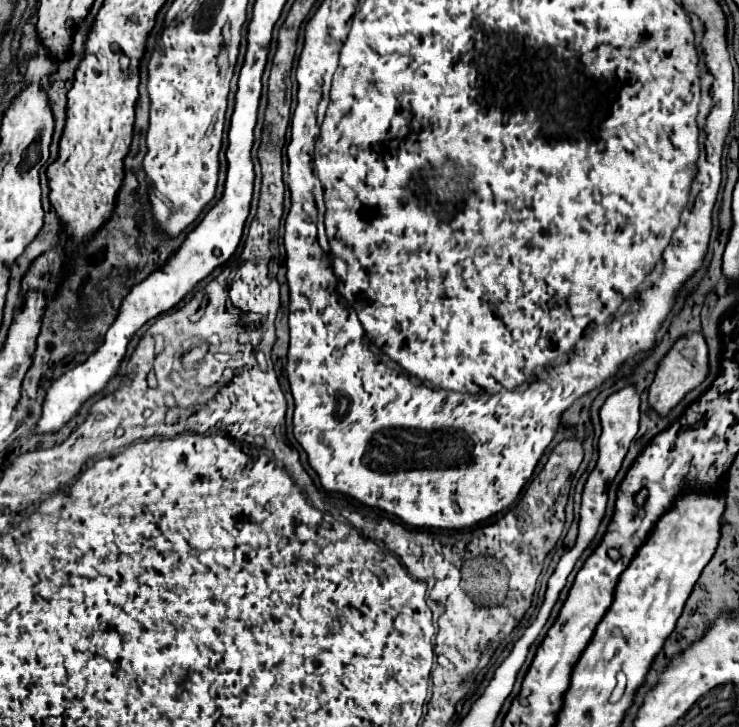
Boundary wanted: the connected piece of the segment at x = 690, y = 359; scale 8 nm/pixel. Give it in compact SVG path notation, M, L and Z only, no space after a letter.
M698 332L684 334L674 342L672 350L658 364L658 370L648 394L650 406L660 414L668 414L670 408L674 408L694 386L698 386L706 378L706 374L708 374L708 346L704 342L704 336Z

